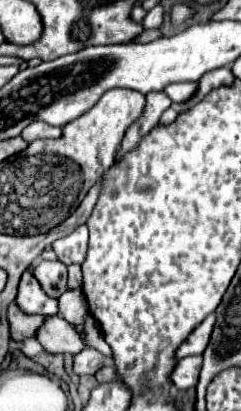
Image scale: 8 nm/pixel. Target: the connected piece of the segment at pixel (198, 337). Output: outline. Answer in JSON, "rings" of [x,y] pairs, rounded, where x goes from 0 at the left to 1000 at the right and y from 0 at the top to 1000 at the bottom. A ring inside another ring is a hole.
{"rings":[[[871,764],[838,788],[822,788],[822,798],[805,798],[805,808],[772,822],[772,837],[755,837],[755,847],[739,847],[730,856],[730,876],[755,876],[772,866],[797,866],[797,861],[838,861],[863,827],[871,827],[871,808],[880,808],[880,793],[888,793],[888,764]]]}

